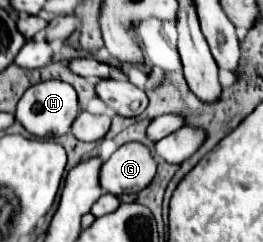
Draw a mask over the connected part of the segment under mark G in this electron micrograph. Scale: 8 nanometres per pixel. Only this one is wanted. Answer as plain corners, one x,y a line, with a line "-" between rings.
138,141
124,143
100,171
100,185
108,193
138,193
142,191
156,173
156,159
152,151

